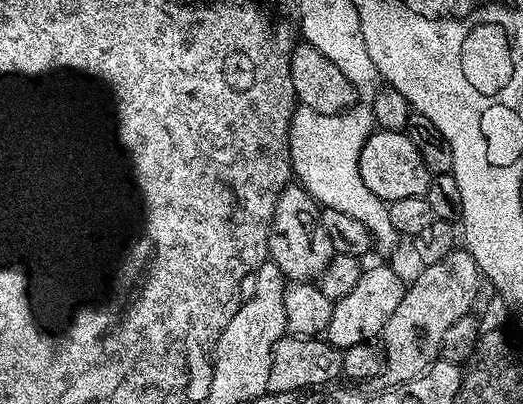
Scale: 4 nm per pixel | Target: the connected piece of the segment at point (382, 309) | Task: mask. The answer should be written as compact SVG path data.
M372 267L361 270L358 277L358 283L354 285L354 289L350 289L350 293L346 293L341 299L335 300L332 304L332 312L330 313L330 325L326 332L326 338L329 343L341 349L350 345L358 345L375 340L377 336L383 332L386 321L390 321L390 317L394 314L394 309L398 309L398 305L402 302L402 297L406 290L405 280L400 280L400 275L392 267Z

